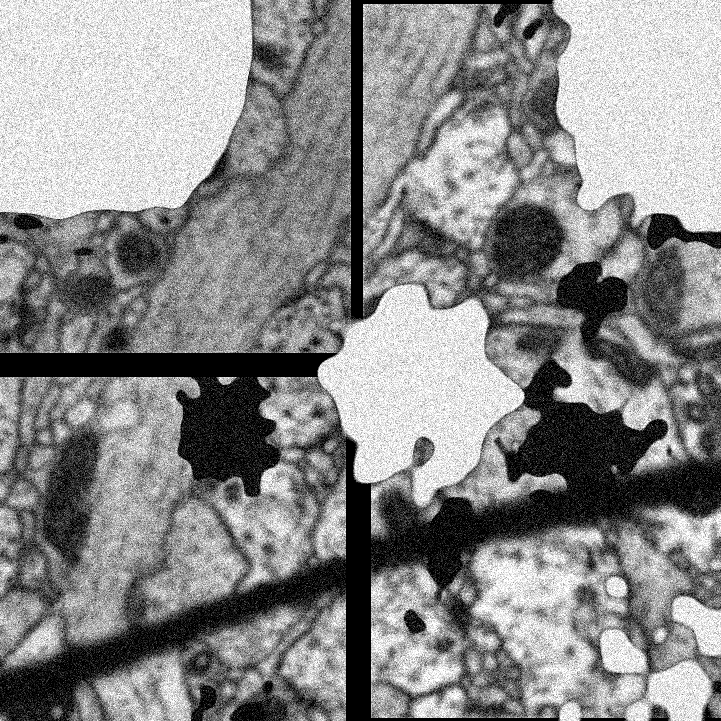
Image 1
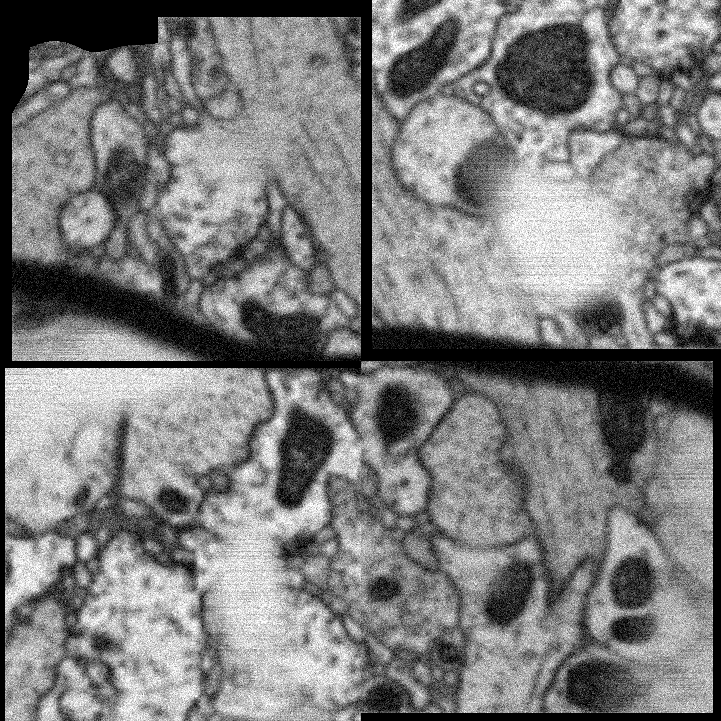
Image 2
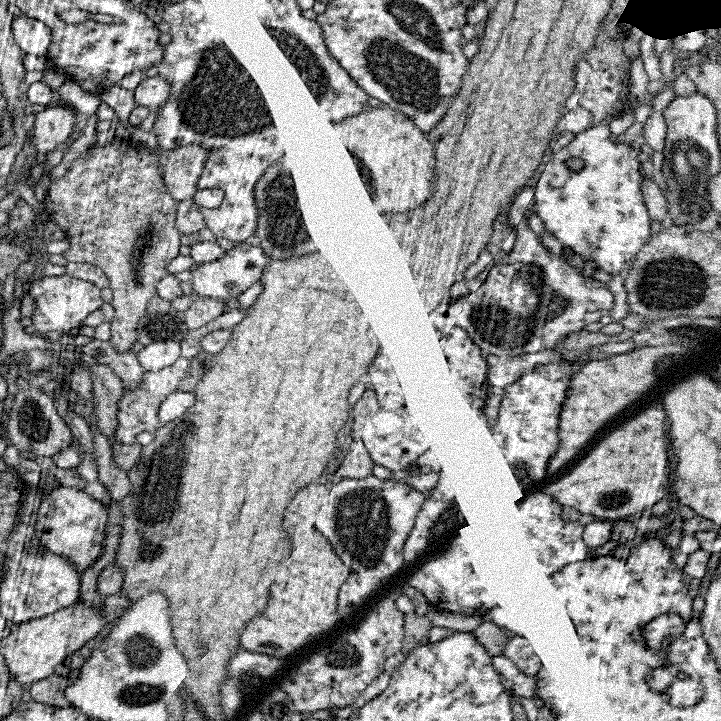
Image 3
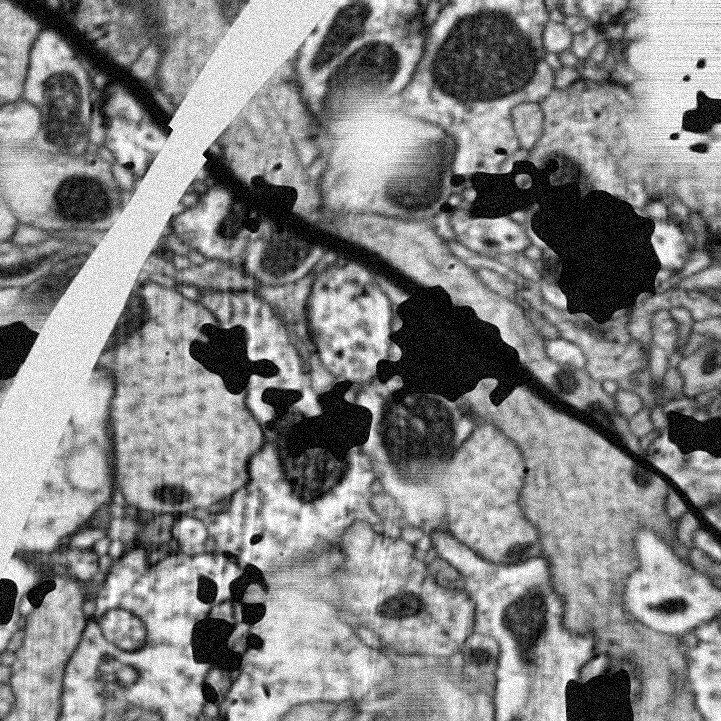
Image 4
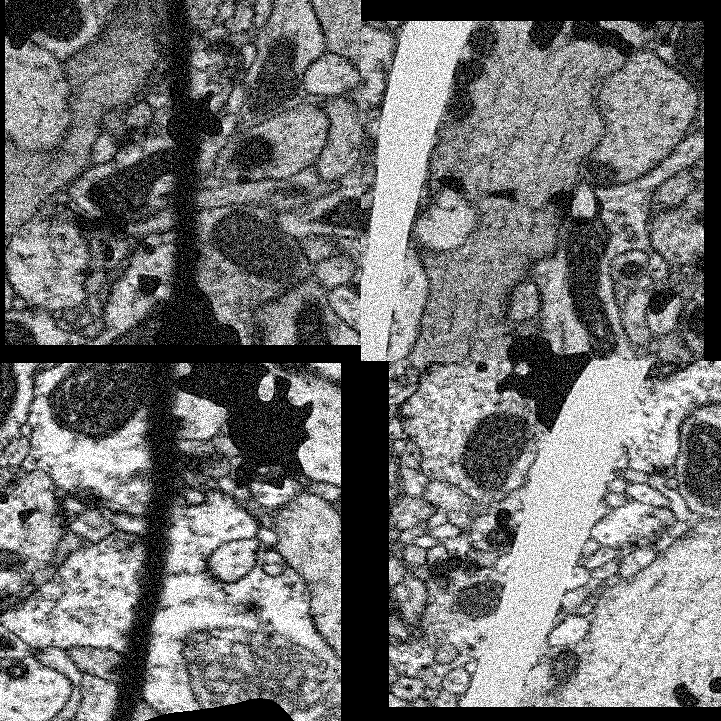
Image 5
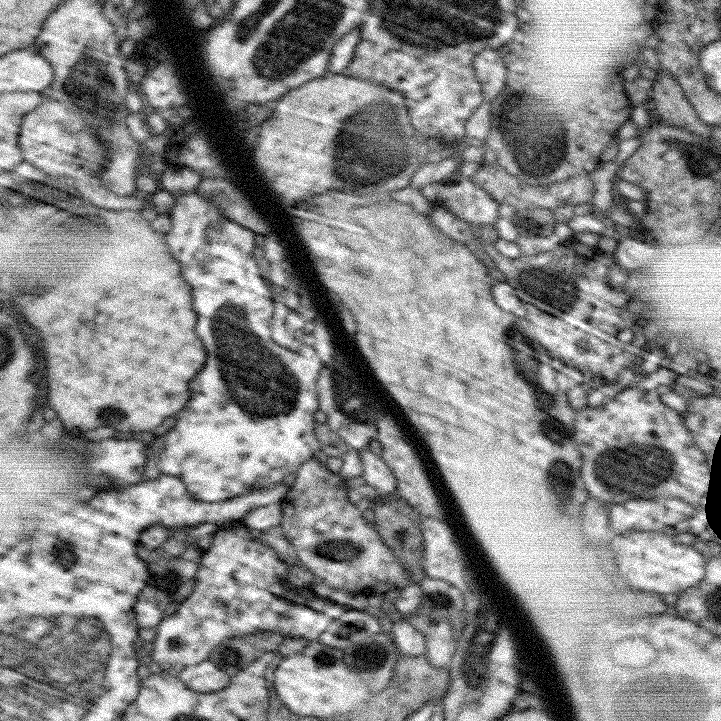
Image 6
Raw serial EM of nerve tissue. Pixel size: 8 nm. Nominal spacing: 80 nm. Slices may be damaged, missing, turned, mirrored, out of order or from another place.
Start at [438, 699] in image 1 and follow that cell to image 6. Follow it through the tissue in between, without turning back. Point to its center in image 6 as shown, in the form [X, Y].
[202, 677]

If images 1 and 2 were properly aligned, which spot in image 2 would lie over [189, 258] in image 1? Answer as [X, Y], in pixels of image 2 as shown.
[500, 275]

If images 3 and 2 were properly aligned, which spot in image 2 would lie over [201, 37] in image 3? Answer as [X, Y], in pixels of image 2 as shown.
[579, 17]

